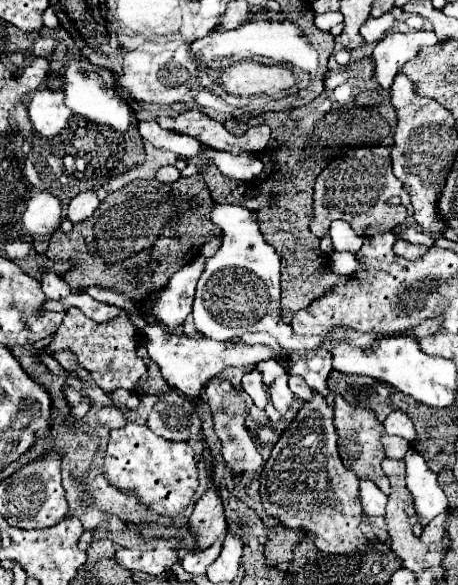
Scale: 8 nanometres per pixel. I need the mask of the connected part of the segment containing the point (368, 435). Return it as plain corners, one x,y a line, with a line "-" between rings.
336,395
336,399
334,399
334,427
336,427
336,433
338,433
338,451
340,451
340,459
344,459
344,467
352,467
352,471
356,471
358,479
370,479
386,495
390,495
388,477
384,475
384,471
380,467
384,457
386,457
384,447
380,443
384,427
376,419
376,415
368,409
350,407
340,395

